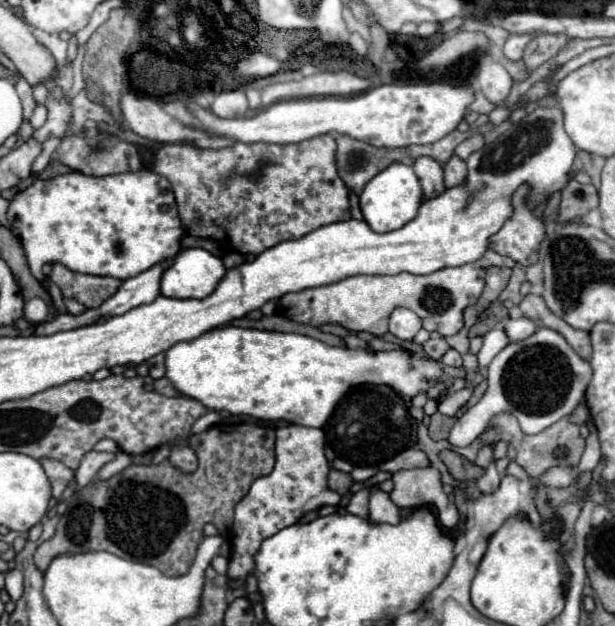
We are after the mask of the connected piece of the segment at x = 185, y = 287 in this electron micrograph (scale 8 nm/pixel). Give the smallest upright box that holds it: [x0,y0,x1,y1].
[160,249,226,299]

